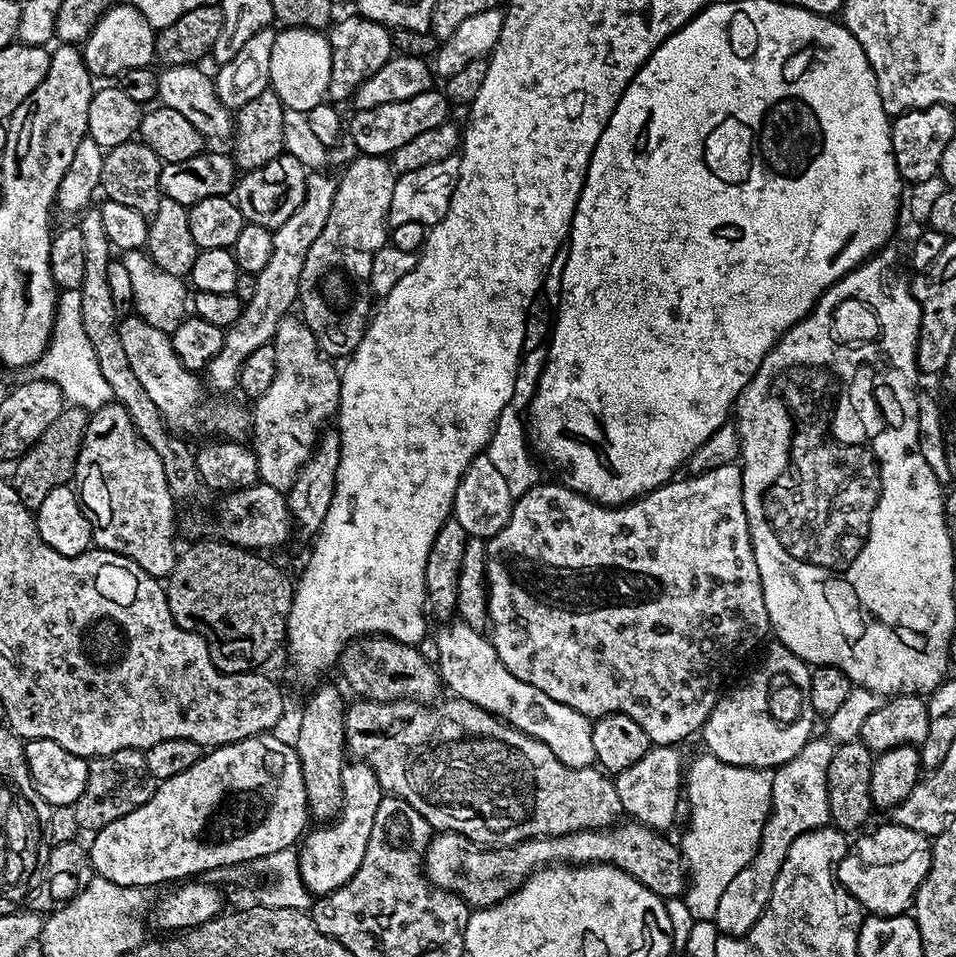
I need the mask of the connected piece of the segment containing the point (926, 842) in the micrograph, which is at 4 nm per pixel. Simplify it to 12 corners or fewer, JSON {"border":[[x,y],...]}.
{"border":[[885,822],[855,837],[838,873],[873,916],[905,915],[932,840]]}

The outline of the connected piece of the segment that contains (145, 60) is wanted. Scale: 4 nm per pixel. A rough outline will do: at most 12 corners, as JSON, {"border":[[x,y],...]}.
{"border":[[112,5],[82,46],[93,77],[155,61],[156,30]]}

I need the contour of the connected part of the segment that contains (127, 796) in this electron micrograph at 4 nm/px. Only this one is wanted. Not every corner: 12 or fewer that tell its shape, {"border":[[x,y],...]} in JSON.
{"border":[[141,749],[89,759],[78,826],[95,834],[156,793]]}

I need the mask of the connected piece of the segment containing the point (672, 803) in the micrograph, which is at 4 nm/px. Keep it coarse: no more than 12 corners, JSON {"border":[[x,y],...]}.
{"border":[[676,746],[649,747],[615,773],[635,823],[667,830],[682,804]]}

